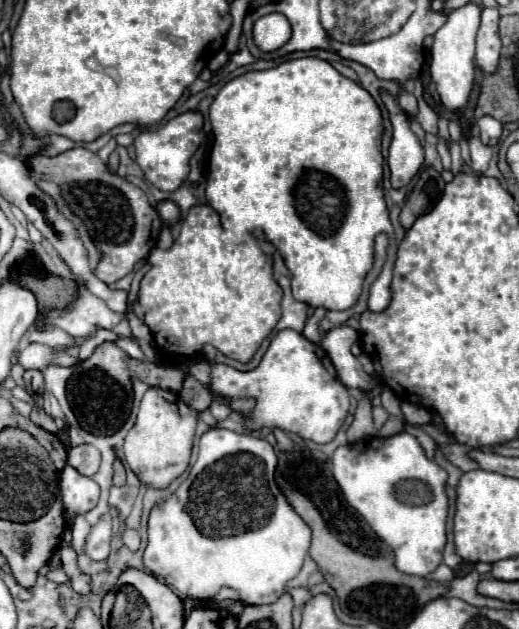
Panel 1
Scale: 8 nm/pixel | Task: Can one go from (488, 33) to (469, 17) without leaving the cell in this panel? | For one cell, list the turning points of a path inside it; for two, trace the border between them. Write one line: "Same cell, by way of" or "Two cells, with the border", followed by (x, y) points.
Two cells, with the border (477, 71), (475, 66), (475, 44), (476, 35), (478, 34), (478, 29), (480, 28), (481, 23), (480, 15), (482, 12), (482, 8)

